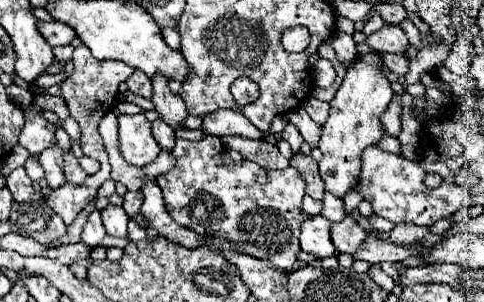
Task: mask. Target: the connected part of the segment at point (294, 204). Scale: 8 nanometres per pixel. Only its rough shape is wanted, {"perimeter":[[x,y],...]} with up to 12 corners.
{"perimeter":[[178,138],[166,210],[286,272],[300,252],[296,168]]}

